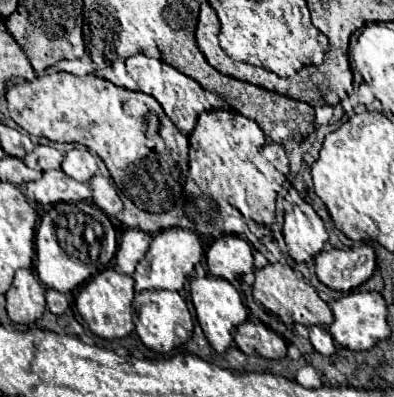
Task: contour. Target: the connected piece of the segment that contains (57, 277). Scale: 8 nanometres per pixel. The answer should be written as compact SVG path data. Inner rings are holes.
M45 216L39 224L35 236L37 250L37 276L39 280L57 292L71 292L81 286L87 278L91 278L99 266L85 264L79 258L67 256L67 252L57 242L57 226L51 216Z

